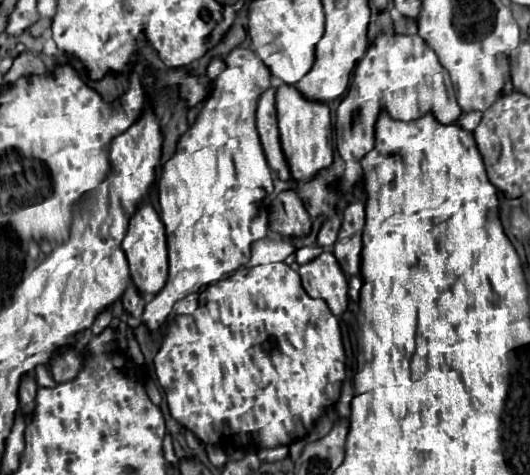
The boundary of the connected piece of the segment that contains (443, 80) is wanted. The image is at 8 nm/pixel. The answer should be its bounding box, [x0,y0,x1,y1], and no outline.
[337,33,461,163]

